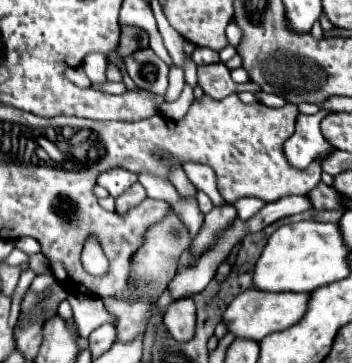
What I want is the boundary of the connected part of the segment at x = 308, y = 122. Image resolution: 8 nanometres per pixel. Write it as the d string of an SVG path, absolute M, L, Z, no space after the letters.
M321 109L314 115L298 117L296 131L284 145L284 153L294 167L308 167L318 157L318 153L332 149L320 133L320 121L331 112Z

